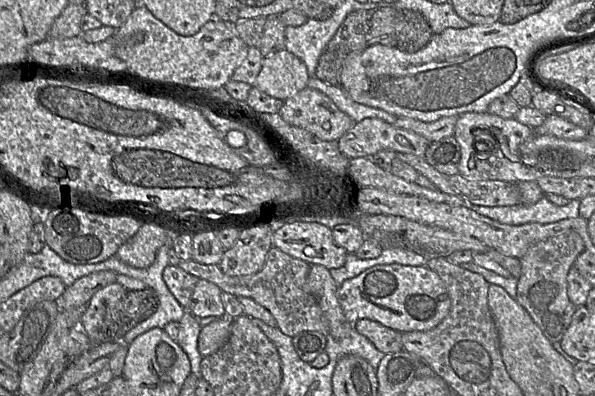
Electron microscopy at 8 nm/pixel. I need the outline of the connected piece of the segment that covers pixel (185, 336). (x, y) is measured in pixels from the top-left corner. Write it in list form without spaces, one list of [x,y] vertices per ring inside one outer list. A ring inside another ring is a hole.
[[[185,310],[179,324],[180,332],[176,342],[190,360],[191,373],[202,378],[201,360],[203,356],[198,351],[198,337],[202,327],[199,320],[189,310]]]

